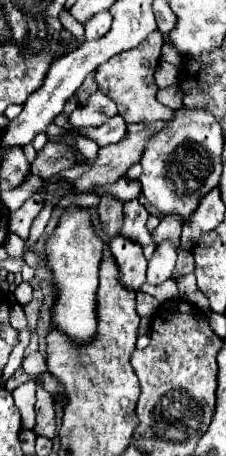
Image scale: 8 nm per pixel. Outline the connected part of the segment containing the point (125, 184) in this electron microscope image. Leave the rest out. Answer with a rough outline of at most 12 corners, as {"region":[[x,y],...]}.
{"region":[[127,177],[113,185],[99,187],[97,193],[111,193],[125,203],[139,197],[139,181]]}

